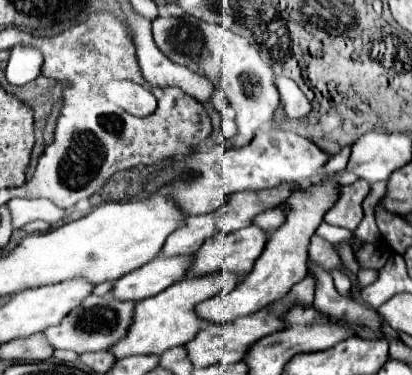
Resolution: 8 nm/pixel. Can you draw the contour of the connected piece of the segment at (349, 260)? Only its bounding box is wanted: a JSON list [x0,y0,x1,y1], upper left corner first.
[333,242,360,274]

